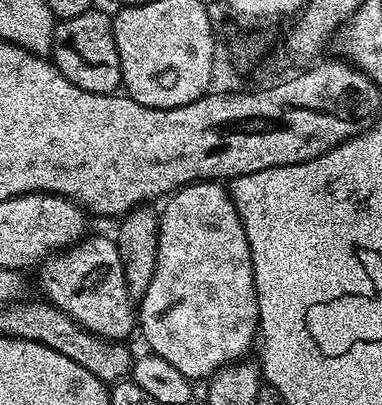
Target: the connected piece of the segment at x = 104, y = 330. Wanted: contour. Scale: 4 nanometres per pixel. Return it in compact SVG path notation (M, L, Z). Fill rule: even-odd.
M85 237L75 246L47 258L38 273L40 286L44 289L43 297L91 334L115 342L128 340L132 330L134 334L138 326L138 310L126 288L122 256L118 256L118 248L111 237Z

